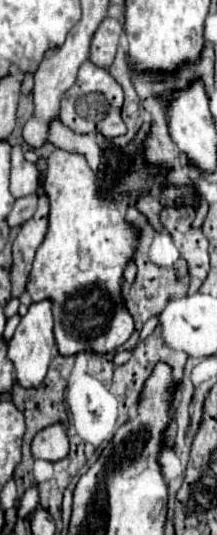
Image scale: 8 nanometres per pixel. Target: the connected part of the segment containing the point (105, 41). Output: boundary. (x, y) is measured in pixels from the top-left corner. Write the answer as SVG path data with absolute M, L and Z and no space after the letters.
M106 17L100 23L100 27L96 29L96 33L92 37L92 45L90 45L90 61L96 67L108 69L108 65L112 65L122 33L124 33L124 27L118 19Z

